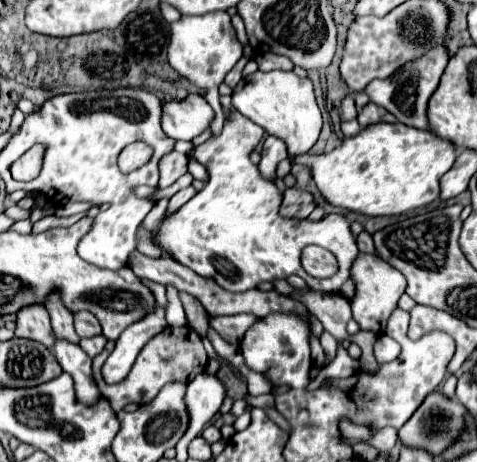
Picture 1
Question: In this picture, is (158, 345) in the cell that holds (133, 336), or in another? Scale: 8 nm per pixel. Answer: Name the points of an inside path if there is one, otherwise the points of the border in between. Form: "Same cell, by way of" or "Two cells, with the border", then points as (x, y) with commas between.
Two cells, with the border (127, 376), (142, 347), (153, 336), (163, 332), (169, 326)

